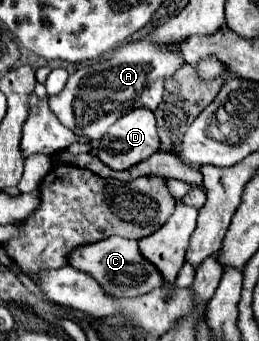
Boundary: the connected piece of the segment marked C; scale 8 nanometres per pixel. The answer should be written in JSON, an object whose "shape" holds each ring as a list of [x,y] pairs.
{"shape":[[[106,238],[88,246],[80,246],[74,248],[68,256],[70,266],[84,270],[88,274],[94,276],[94,280],[104,288],[104,292],[112,294],[112,296],[126,296],[126,298],[134,298],[138,294],[146,294],[152,288],[158,288],[164,284],[164,278],[160,274],[160,270],[156,270],[156,266],[152,266],[152,262],[148,262],[138,248],[136,240],[128,240],[128,238]]]}

